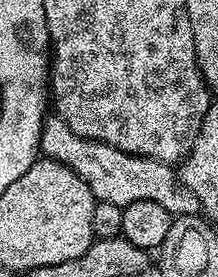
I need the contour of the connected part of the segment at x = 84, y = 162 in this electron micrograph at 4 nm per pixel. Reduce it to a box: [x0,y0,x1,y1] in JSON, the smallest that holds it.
[40,116,200,216]

